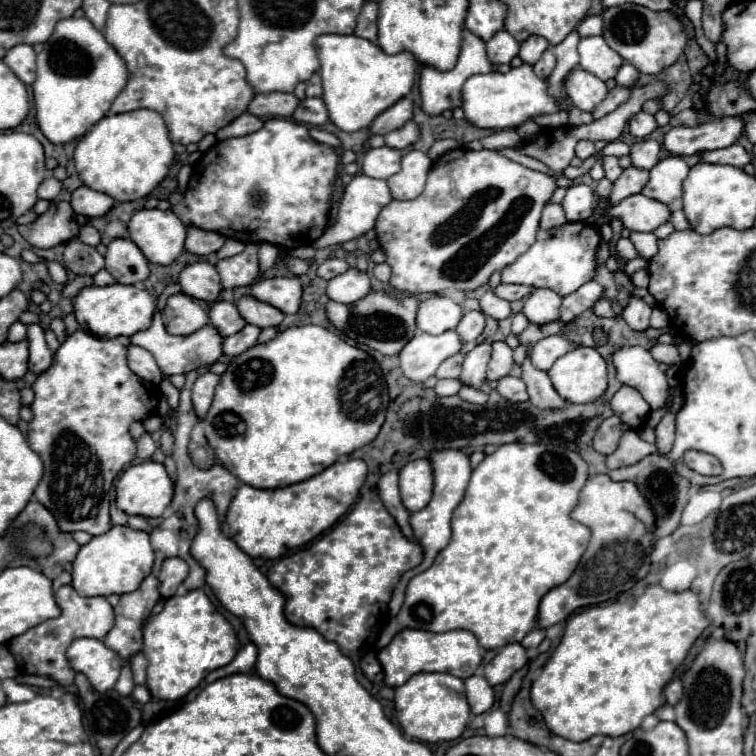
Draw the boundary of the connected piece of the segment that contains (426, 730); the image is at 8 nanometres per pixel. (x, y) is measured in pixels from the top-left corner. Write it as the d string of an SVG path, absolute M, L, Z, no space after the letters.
M440 672L414 674L406 684L396 688L394 706L396 720L404 730L404 734L420 742L456 740L462 736L470 718L470 706L464 694L464 682L452 674L440 674Z

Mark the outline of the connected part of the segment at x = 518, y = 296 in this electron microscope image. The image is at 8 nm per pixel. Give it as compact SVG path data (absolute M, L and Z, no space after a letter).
M498 284L494 288L494 294L512 302L512 300L522 300L522 296L528 296L530 292L534 292L532 286L518 286L518 284Z

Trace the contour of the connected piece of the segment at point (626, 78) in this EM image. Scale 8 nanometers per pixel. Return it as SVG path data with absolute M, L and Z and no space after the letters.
M626 62L618 70L618 74L616 74L616 84L620 84L620 86L632 86L636 82L636 76L638 76L638 70Z

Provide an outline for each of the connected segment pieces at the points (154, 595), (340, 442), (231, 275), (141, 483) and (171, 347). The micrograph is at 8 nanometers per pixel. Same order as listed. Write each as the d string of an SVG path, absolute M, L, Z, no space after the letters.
M156 552L156 562L152 572L142 580L136 592L122 594L116 612L116 624L106 634L104 644L118 652L124 660L142 650L142 622L150 616L154 604L160 600L158 592L158 572L164 562L164 554Z
M306 324L286 328L270 342L256 344L232 358L202 426L216 458L238 480L254 488L282 488L320 474L342 456L372 442L384 422L386 408L388 388L378 362L334 332Z
M256 242L246 244L246 248L230 258L218 260L216 268L222 278L222 288L236 288L236 286L248 286L260 276L258 268L258 246Z
M146 460L130 466L116 484L116 506L130 516L158 518L172 500L172 480L166 468Z
M156 312L154 322L152 322L152 326L148 330L142 330L142 332L136 332L134 336L130 336L130 344L146 348L156 358L156 362L162 368L164 376L186 374L190 370L196 370L196 368L202 368L202 366L210 366L222 354L222 338L212 326L204 326L202 330L198 330L198 332L186 336L186 338L172 336L172 334L166 332L166 328L162 324L162 318L160 318L160 312Z

